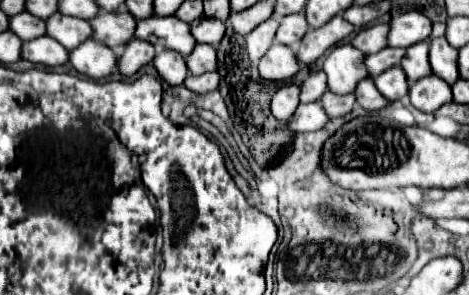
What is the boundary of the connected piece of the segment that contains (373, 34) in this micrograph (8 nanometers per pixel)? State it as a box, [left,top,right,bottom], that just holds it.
[352,24,388,54]

